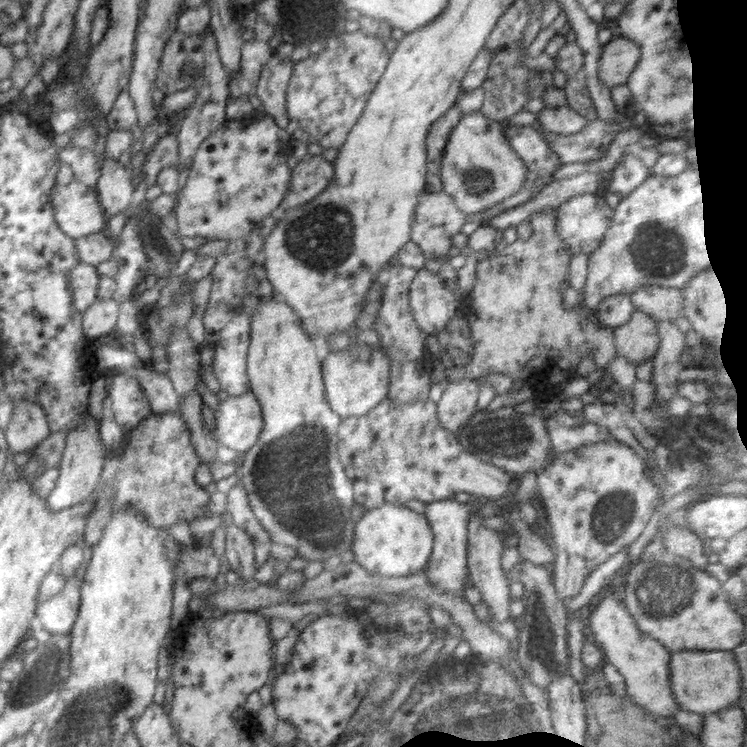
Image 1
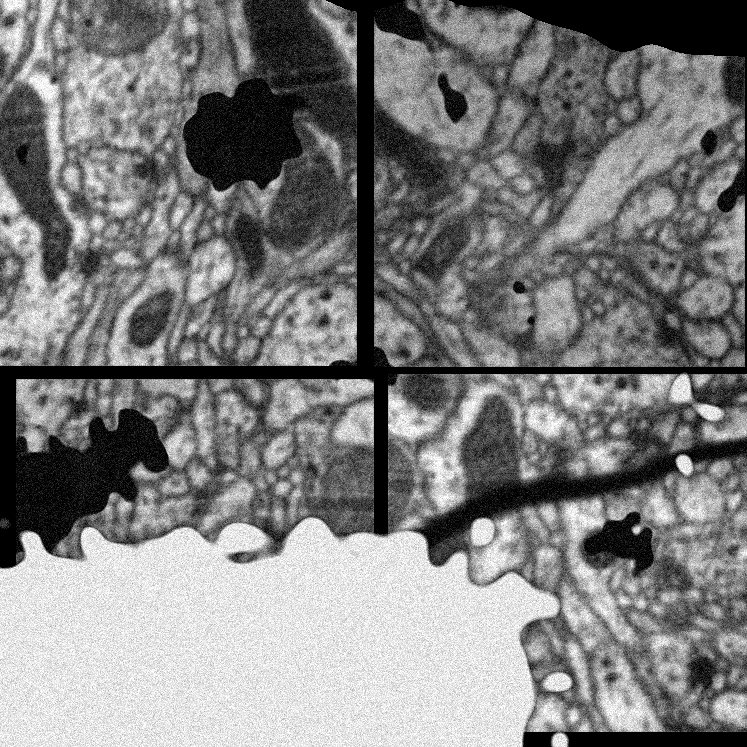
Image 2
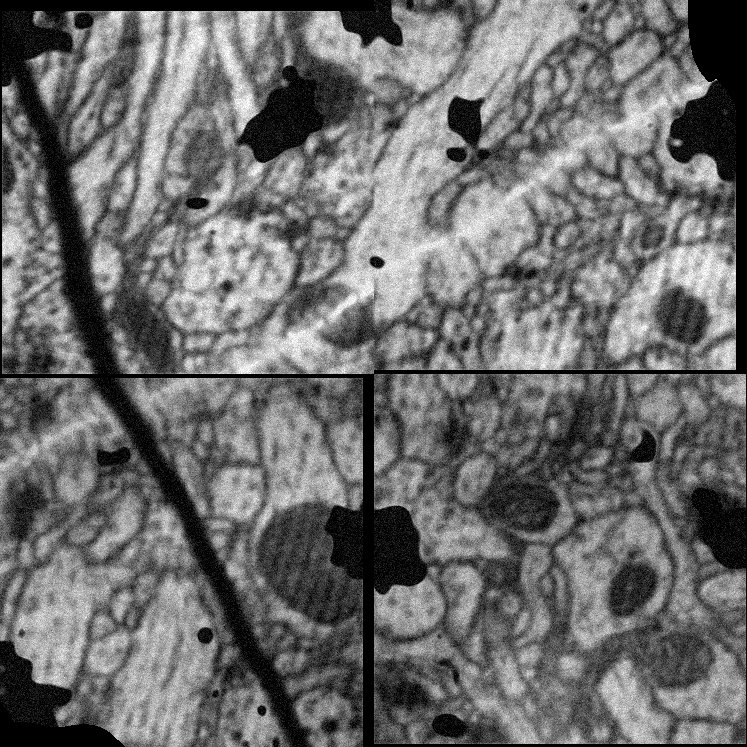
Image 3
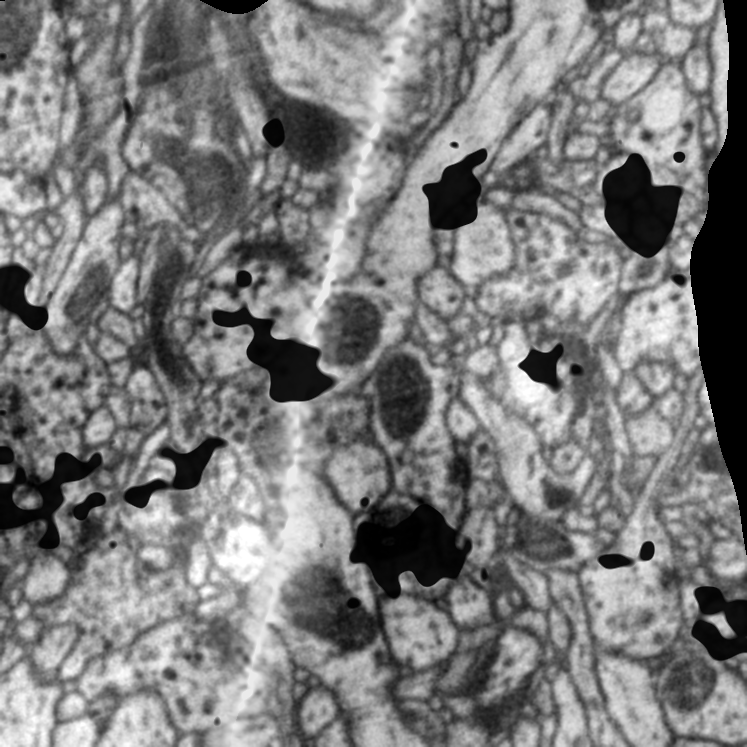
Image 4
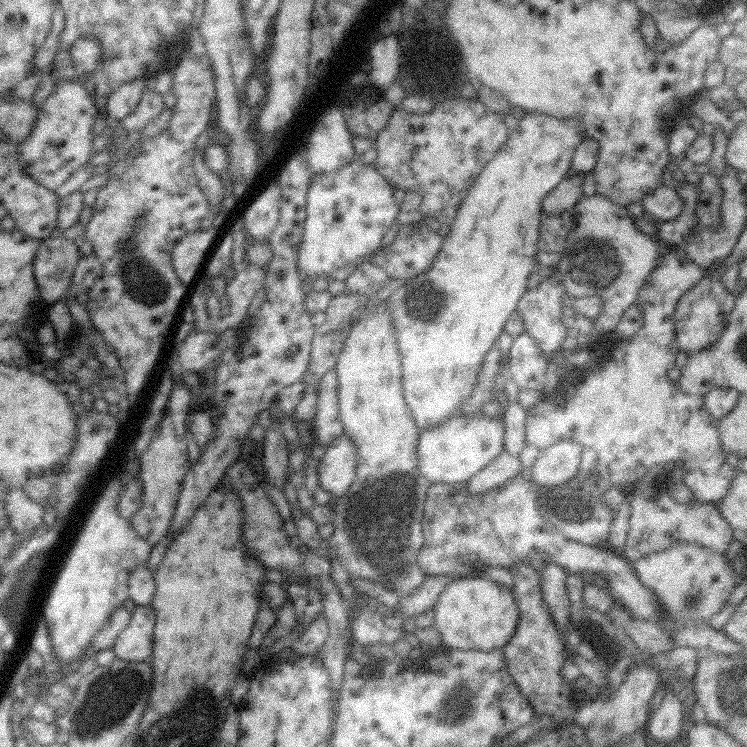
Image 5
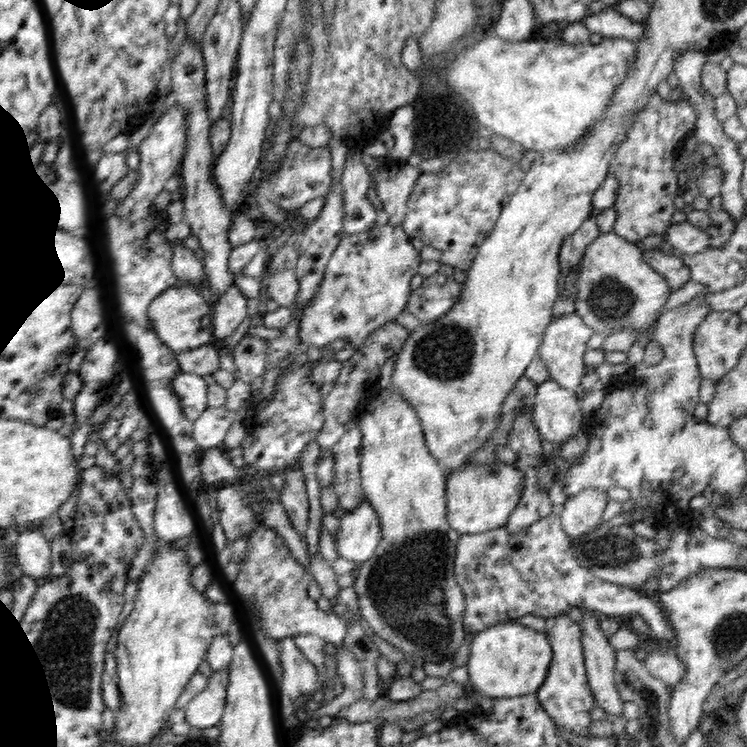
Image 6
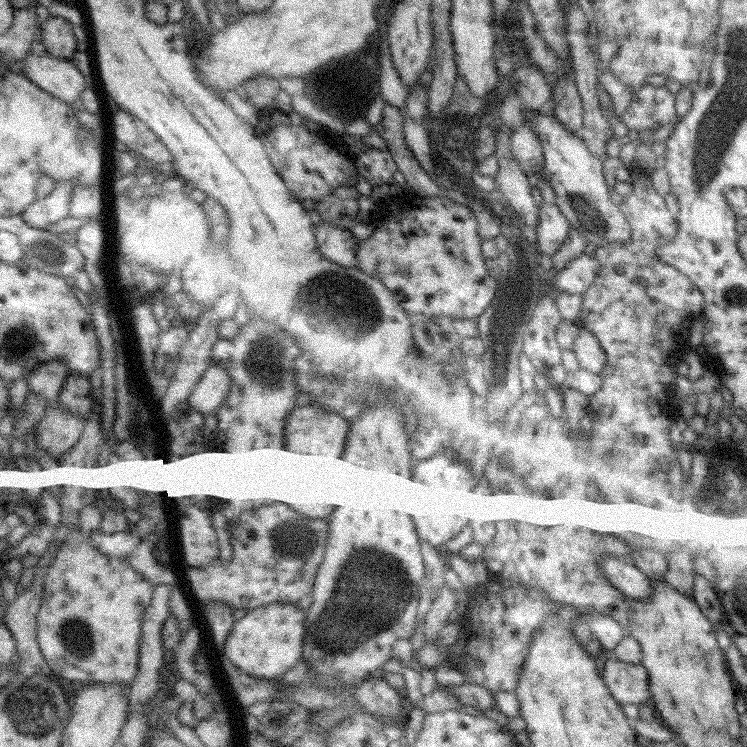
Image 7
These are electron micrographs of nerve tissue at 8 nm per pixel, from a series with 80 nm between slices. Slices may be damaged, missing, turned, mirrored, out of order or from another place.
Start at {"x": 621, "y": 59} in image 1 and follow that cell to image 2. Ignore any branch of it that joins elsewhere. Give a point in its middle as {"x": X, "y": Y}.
{"x": 710, "y": 297}

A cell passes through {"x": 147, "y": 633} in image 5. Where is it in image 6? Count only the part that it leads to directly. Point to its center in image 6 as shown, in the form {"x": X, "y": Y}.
{"x": 207, "y": 708}

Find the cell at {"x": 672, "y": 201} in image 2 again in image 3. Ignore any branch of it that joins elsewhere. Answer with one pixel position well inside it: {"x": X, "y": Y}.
{"x": 507, "y": 123}

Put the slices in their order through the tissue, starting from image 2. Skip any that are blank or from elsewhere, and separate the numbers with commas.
2, 4, 7, 3, 1, 6, 5

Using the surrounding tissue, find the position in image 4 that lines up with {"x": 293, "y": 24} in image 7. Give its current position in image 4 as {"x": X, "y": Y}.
{"x": 365, "y": 73}

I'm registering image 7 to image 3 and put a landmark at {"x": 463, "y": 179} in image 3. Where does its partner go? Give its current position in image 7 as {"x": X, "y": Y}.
{"x": 185, "y": 194}

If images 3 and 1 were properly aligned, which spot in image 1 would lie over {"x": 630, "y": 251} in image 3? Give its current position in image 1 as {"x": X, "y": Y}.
{"x": 604, "y": 185}

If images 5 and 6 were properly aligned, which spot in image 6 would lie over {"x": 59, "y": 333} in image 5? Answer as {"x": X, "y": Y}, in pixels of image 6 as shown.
{"x": 90, "y": 385}

